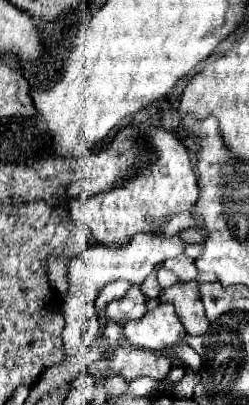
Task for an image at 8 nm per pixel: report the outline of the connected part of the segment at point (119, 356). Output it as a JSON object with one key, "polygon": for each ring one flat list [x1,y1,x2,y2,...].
{"polygon":[[118,347,112,351,110,357,104,357,105,362,110,362,110,370,103,371,104,375,122,375,126,381,148,375,152,379,162,379,170,367,172,361,164,357,162,353,136,349,136,347]]}

